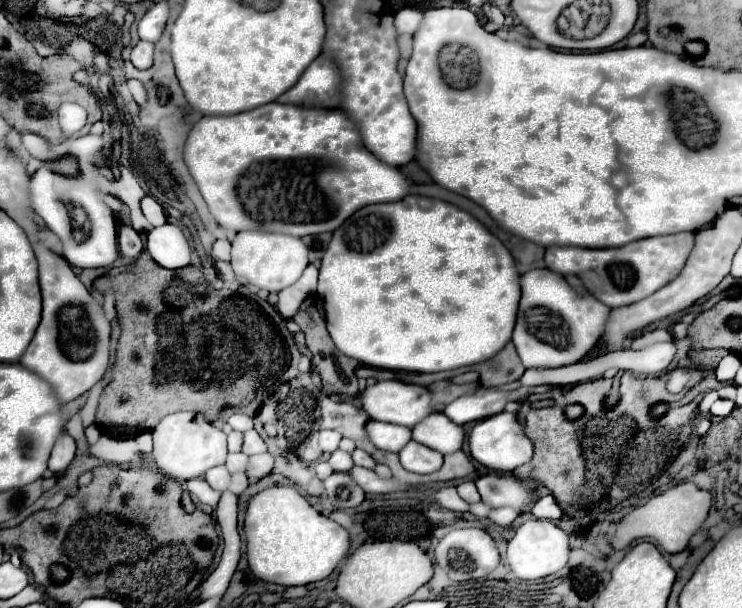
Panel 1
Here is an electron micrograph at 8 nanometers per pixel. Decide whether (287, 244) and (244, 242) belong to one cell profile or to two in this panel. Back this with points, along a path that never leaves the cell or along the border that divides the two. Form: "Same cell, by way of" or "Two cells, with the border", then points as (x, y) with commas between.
Same cell, by way of (265, 242)

